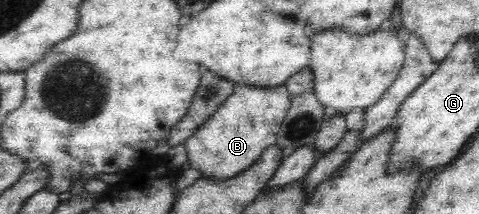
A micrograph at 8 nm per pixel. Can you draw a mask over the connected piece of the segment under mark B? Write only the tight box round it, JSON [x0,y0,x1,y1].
[185,84,292,181]

